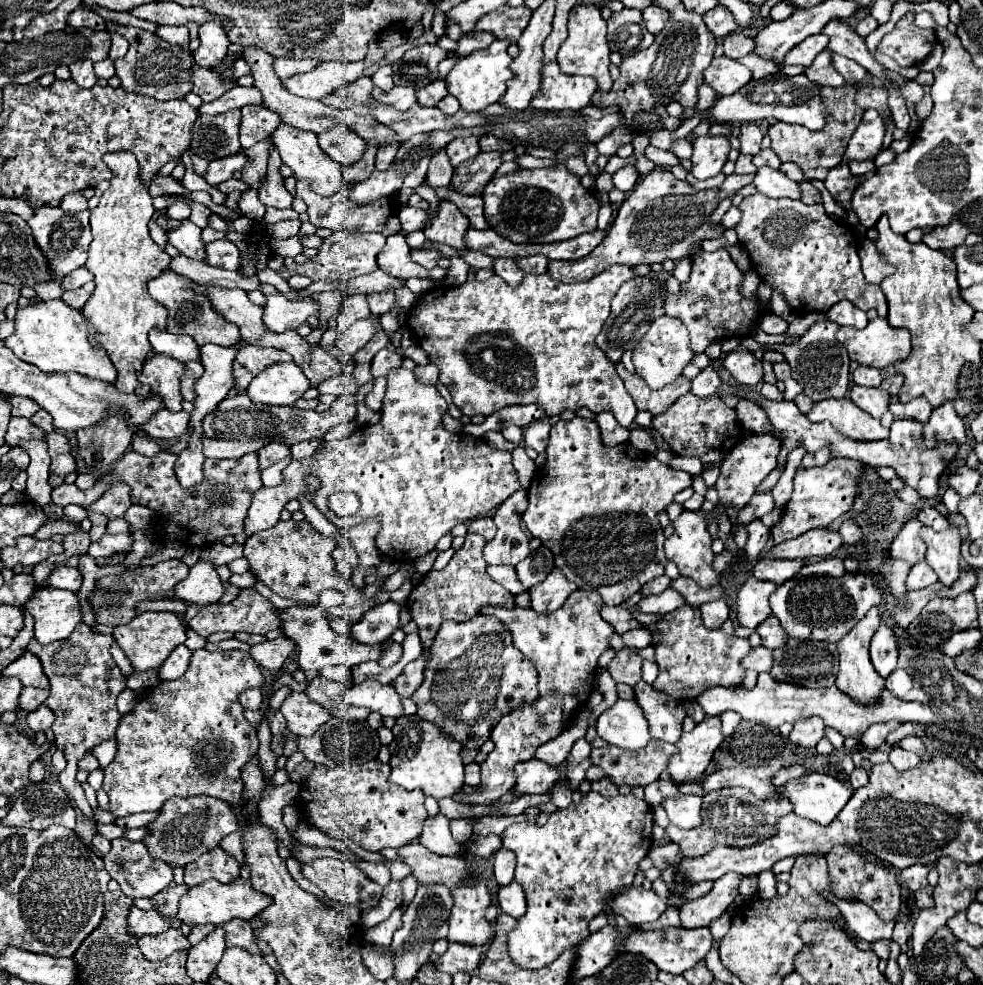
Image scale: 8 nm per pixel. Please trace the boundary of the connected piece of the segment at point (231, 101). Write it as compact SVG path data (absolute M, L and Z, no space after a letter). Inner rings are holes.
M235 85L231 91L227 91L223 97L215 99L215 101L209 101L209 103L203 103L199 107L199 113L209 113L209 115L219 115L219 113L225 113L233 107L243 107L243 105L249 105L249 103L261 103L261 97L259 97L259 89L255 87L241 87L241 85Z

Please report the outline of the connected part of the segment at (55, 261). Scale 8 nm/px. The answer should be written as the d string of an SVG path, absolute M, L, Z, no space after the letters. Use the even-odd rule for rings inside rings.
M43 205L35 209L33 217L27 221L37 245L47 253L47 259L51 261L51 271L55 273L55 281L61 281L67 273L81 267L87 261L87 249L91 243L91 227L89 227L89 209L79 211L77 215L65 215L61 207Z

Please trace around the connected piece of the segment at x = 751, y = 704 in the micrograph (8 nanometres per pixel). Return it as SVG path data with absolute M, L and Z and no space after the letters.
M759 673L757 685L753 689L743 689L743 687L709 687L695 699L705 715L721 715L723 711L737 711L743 719L755 721L767 727L779 727L783 723L797 723L807 717L821 717L827 727L833 727L839 731L843 737L855 737L859 733L865 733L865 729L873 723L883 723L883 721L899 721L899 723L919 723L919 725L933 725L935 715L931 707L917 703L917 701L903 701L893 697L887 689L881 691L879 699L871 705L859 705L855 703L847 693L843 693L837 685L831 687L819 687L819 689L809 689L809 687L799 687L791 683L781 683L773 681L769 673Z

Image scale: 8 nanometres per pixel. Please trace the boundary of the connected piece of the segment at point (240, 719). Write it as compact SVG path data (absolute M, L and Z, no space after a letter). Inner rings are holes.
M193 651L189 667L181 679L161 681L157 687L153 687L151 693L137 701L135 709L121 715L115 731L117 755L103 769L103 787L111 799L111 811L117 817L143 811L157 811L167 799L175 795L211 795L239 809L243 791L243 781L239 777L241 767L251 759L251 755L259 747L257 729L245 719L245 709L239 701L239 695L245 689L263 689L263 685L265 677L261 673L261 667L245 651Z

